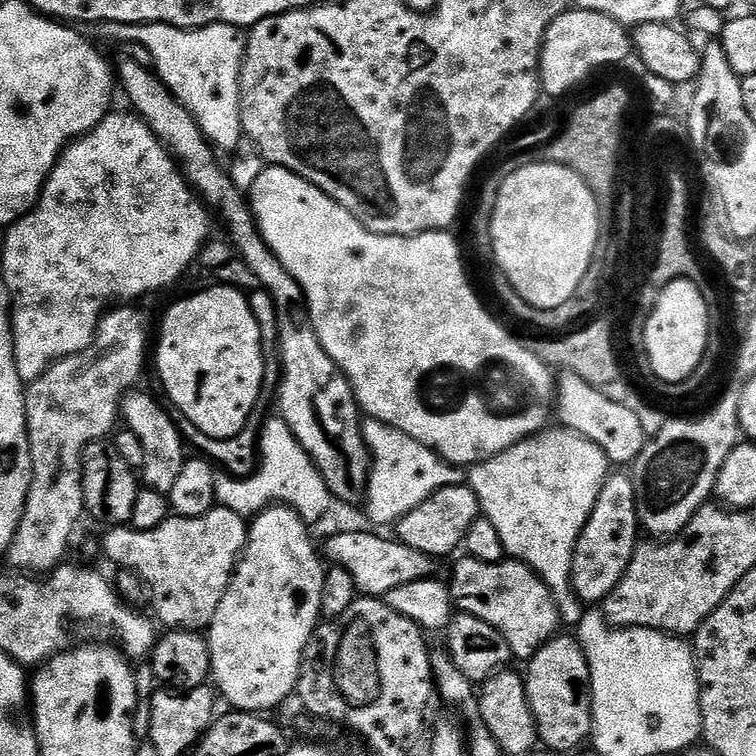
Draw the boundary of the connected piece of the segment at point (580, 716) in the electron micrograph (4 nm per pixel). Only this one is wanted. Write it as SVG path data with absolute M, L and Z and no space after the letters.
M557 634L541 646L527 661L526 683L528 685L528 701L530 710L536 719L536 734L541 745L553 748L556 752L572 752L580 743L587 741L592 734L592 683L590 682L590 666L586 654L582 650L579 639L575 635Z

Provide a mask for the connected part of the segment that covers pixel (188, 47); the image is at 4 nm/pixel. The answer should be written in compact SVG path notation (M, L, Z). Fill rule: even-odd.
M104 20L93 25L92 32L94 32L93 39L99 43L108 42L121 46L130 42L146 46L154 58L153 69L156 74L174 96L190 110L192 117L202 129L205 139L222 152L239 149L238 144L244 138L241 122L240 74L247 48L247 33L243 29L229 24L211 24L204 28L185 29L174 27L172 24L128 24Z

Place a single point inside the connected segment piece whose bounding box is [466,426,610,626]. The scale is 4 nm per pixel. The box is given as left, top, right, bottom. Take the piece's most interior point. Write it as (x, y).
(540, 493)

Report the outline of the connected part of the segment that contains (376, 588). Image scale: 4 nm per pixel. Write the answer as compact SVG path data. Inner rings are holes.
M336 532L322 544L322 556L329 565L346 570L354 578L356 591L364 598L383 598L390 590L433 575L433 557L422 554L395 538L387 540L372 532Z

